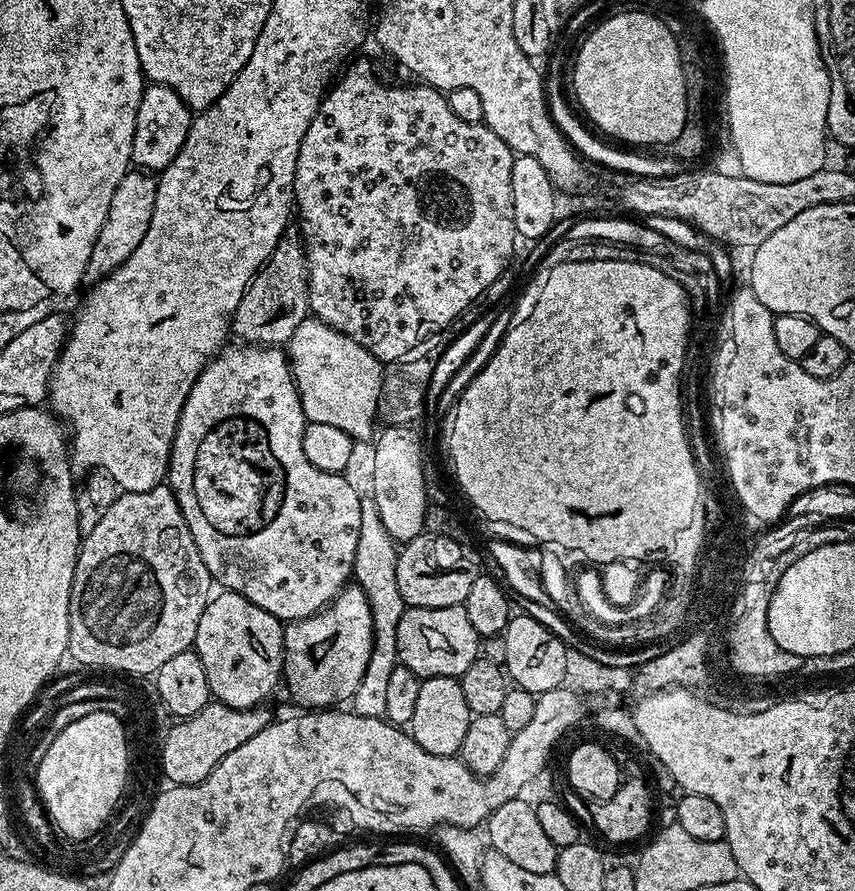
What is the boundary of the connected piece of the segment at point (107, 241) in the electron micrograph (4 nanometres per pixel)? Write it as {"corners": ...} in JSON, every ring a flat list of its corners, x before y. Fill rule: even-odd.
{"corners":[[129,170,122,182,118,182,118,190,114,190,114,198,110,198,110,210,106,210,106,222,102,222,94,250,90,250,90,262,84,271,85,281,106,278,115,268,122,266,134,250,138,250,142,238,146,238,146,230,150,230,150,218,154,218,157,183,157,177,144,170]]}

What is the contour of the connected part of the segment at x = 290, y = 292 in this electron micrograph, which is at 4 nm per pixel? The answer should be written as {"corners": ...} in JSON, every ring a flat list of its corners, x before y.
{"corners":[[289,230,248,284,242,302,238,302,238,310,232,315,230,332,233,337,244,340,240,342,287,342,292,339,294,330,298,330,300,323,309,316,308,253,304,250,301,233]]}

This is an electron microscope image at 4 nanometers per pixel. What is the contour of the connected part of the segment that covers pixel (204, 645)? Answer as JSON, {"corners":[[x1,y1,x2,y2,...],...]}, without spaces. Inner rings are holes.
{"corners":[[224,590,219,594,221,596,213,595,211,599,209,599,206,610,198,622,198,634,196,635,194,651,200,655,200,661,206,670,209,693,211,693,219,703,225,704,227,708,255,708,265,703,264,699,271,694,272,687,274,687,276,683,281,683,282,669,284,667,284,628,282,627,281,621,270,615,266,610,262,610,262,606,258,606,255,599,231,590]]}

